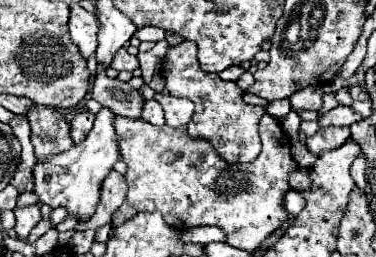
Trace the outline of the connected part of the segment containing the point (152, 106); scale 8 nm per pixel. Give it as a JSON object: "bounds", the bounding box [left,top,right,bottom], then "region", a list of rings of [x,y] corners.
{"bounds":[141,100,165,126],"region":[[[147,100],[147,102],[145,102],[145,108],[143,108],[141,118],[143,118],[143,120],[147,120],[149,124],[155,124],[155,126],[163,126],[163,124],[165,124],[163,108],[159,106],[159,102],[157,102],[157,100]]]}

